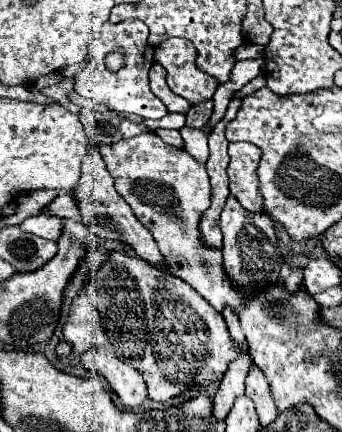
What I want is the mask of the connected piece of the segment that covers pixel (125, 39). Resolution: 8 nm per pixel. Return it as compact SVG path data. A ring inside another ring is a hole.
M127 19L117 25L105 23L99 33L93 35L93 45L89 47L87 65L83 71L75 75L75 91L83 97L89 97L97 103L103 103L111 111L135 113L143 119L161 119L167 115L167 107L157 99L149 89L149 69L153 65L153 49L147 45L149 27L139 19ZM121 51L125 57L125 65L119 71L109 71L105 67L105 59L109 53Z

